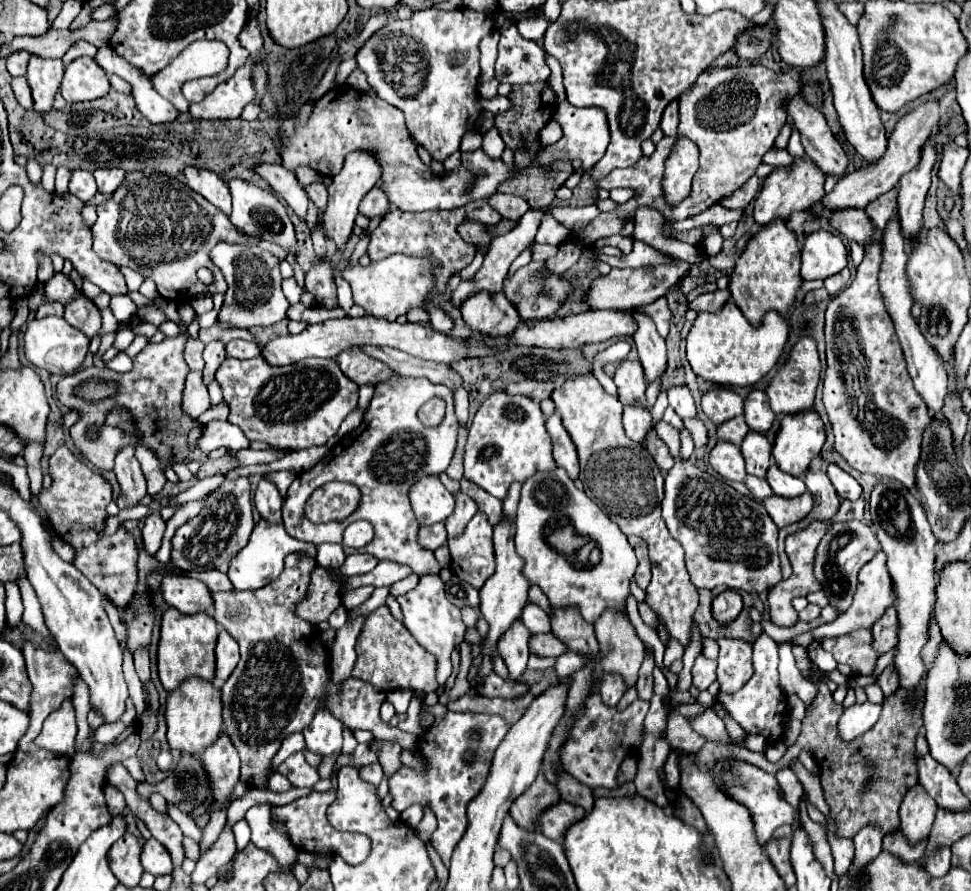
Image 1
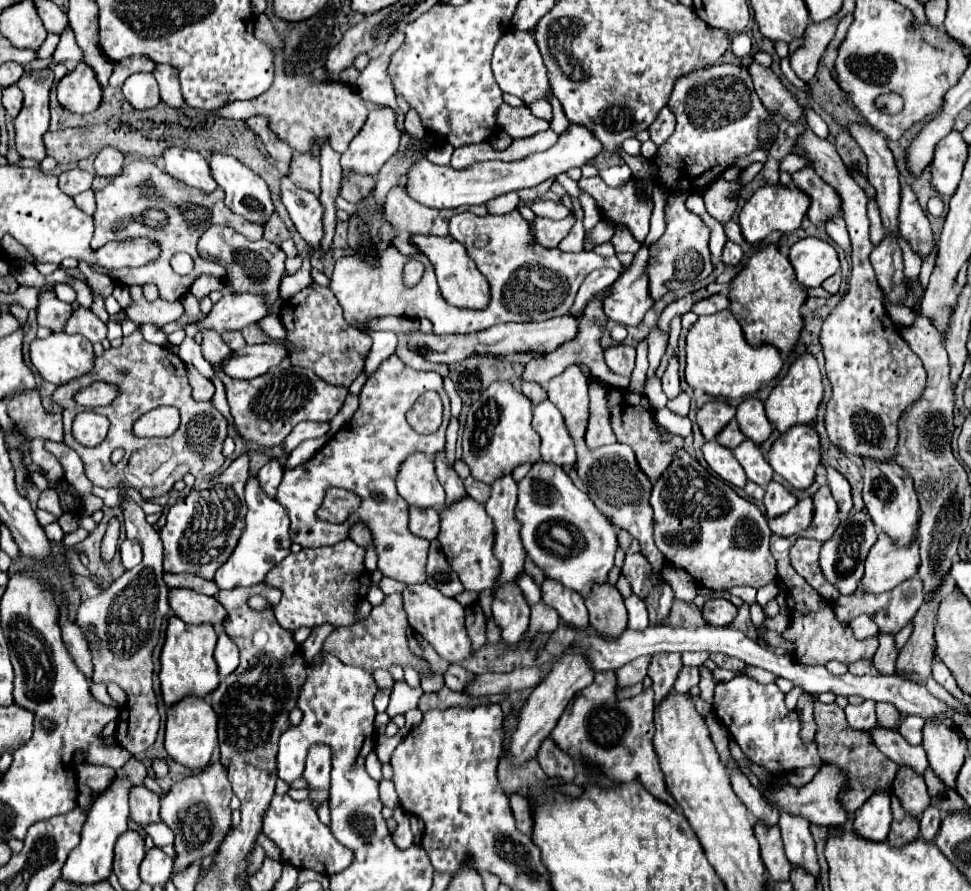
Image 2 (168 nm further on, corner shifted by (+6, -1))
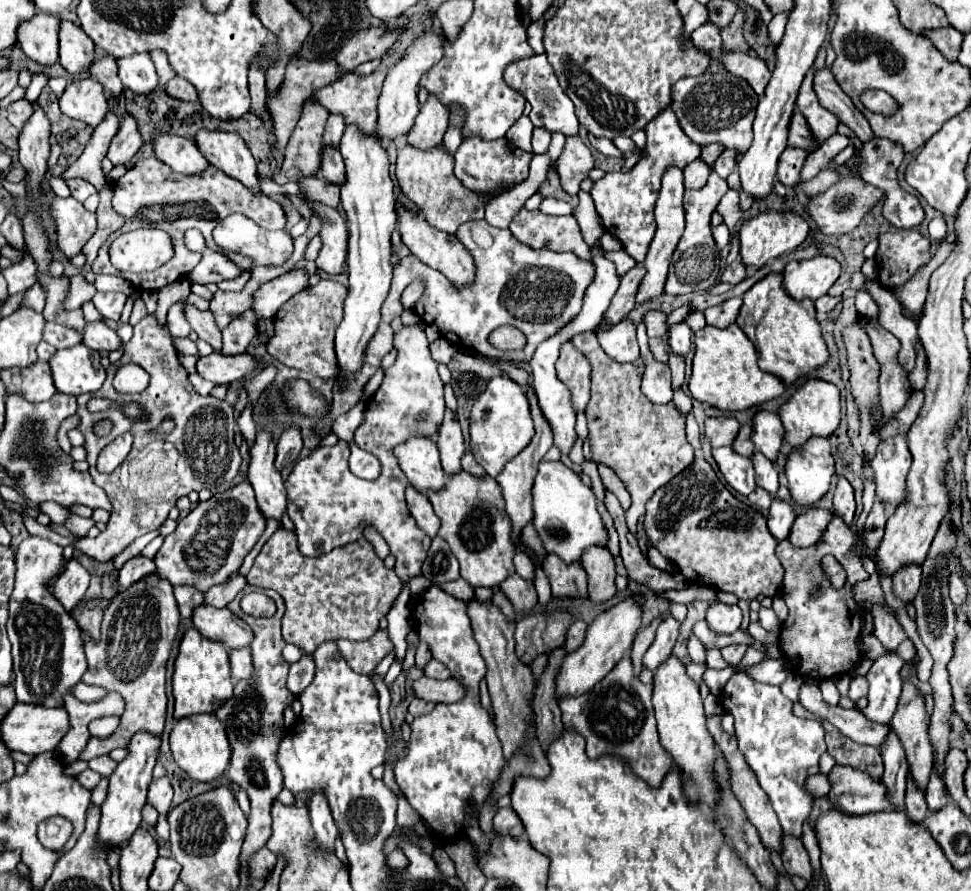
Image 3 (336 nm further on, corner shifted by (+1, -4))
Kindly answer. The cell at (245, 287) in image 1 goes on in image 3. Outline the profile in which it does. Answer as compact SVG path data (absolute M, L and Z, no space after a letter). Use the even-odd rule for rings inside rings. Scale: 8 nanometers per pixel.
M229 215L225 217L213 231L213 239L219 249L225 251L235 251L243 257L249 257L253 265L283 265L291 255L293 255L293 239L287 231L265 231L259 225L255 225L251 219L245 215Z

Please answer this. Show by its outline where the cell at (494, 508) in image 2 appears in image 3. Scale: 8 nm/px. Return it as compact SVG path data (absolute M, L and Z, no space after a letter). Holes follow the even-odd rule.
M529 391L529 403L531 403L531 415L533 415L533 421L535 421L535 437L533 441L529 443L527 449L523 449L515 459L511 459L511 463L505 465L505 469L495 477L495 481L499 483L501 487L501 493L503 493L503 499L505 499L505 511L511 519L511 539L515 543L515 547L519 549L519 537L521 537L521 531L523 527L533 519L533 501L531 501L531 487L533 487L533 479L537 475L537 465L539 461L543 459L543 455L551 449L553 445L553 437L551 437L551 429L547 425L547 421L543 419L539 407L537 407L537 399L533 395L533 391Z

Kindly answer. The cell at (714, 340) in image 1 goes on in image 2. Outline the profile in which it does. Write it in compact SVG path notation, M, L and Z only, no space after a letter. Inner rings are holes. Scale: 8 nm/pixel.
M716 312L712 316L700 316L698 322L688 330L686 336L686 382L690 388L698 388L714 398L744 398L754 392L758 392L766 382L774 380L782 368L780 352L774 346L760 346L752 348L740 330L740 324L734 320L734 316L726 312Z

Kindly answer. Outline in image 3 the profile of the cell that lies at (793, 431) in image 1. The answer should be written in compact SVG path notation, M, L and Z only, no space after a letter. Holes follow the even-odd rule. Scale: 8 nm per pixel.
M807 439L803 447L793 447L787 455L785 475L791 497L799 505L817 503L829 489L835 461L827 439Z

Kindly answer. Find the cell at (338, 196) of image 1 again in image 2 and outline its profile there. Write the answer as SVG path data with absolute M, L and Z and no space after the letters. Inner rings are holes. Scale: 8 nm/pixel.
M382 106L370 112L358 136L342 154L342 168L352 168L358 174L374 176L386 160L398 150L402 132L396 126L396 110Z

